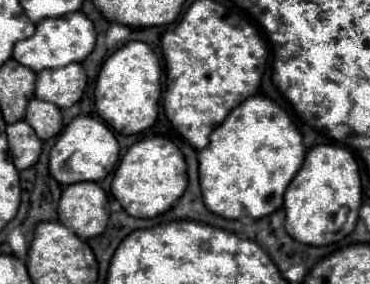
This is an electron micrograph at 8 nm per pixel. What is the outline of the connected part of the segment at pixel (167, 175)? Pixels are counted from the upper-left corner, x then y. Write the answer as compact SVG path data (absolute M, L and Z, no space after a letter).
M154 135L144 137L126 151L120 165L114 171L110 191L120 201L128 215L150 219L160 213L166 213L182 197L186 183L188 177L182 151L170 139Z

